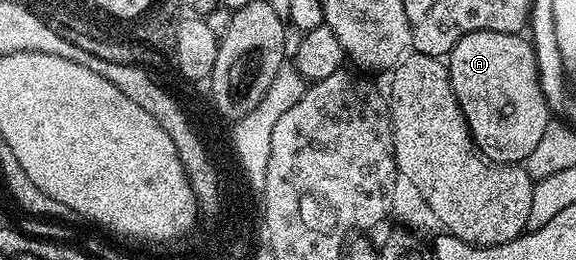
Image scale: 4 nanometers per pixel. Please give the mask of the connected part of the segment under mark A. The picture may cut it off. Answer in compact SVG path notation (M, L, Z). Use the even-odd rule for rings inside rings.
M480 30L464 34L448 57L450 81L464 110L474 145L493 164L521 165L536 150L552 113L541 89L534 45L516 32Z

